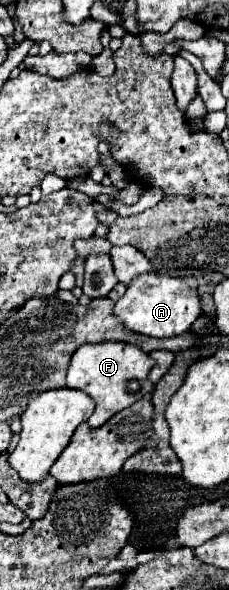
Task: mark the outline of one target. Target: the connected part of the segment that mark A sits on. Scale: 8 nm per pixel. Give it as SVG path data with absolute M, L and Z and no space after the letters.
M144 273L134 277L126 293L116 301L114 315L124 323L126 329L134 333L166 339L190 331L192 323L202 315L202 307L198 293L190 291L190 287L182 283L182 279L160 273Z

